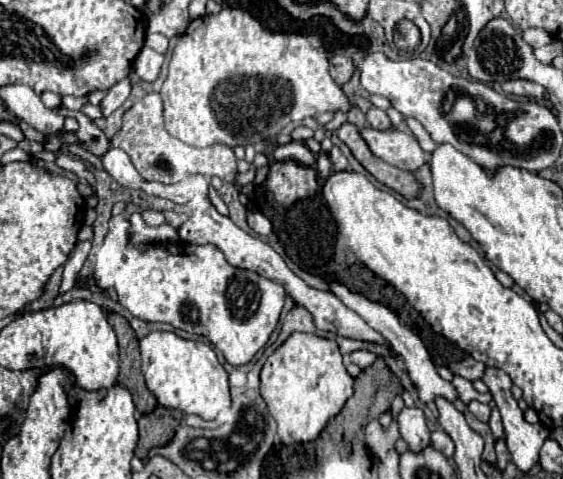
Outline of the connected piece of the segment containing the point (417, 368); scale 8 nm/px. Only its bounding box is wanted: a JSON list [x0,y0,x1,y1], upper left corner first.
[330,282,466,410]

